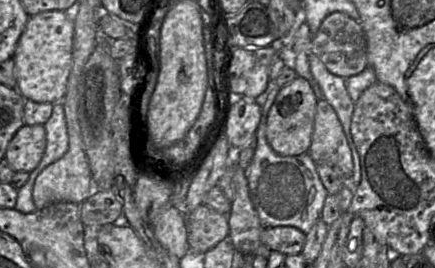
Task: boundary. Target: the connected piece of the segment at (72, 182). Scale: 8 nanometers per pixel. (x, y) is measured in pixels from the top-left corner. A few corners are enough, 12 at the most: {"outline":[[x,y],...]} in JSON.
{"outline":[[77,85],[61,101],[69,148],[37,177],[38,210],[81,204],[94,184],[78,124]]}

